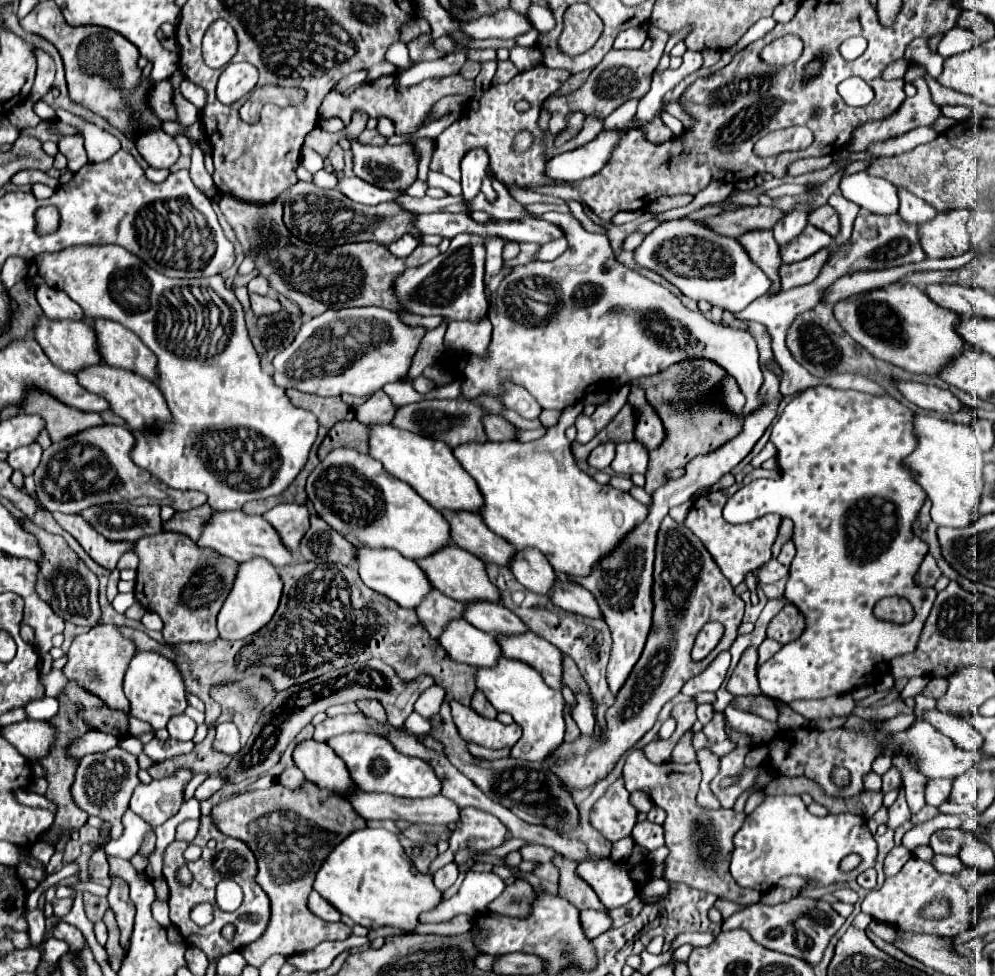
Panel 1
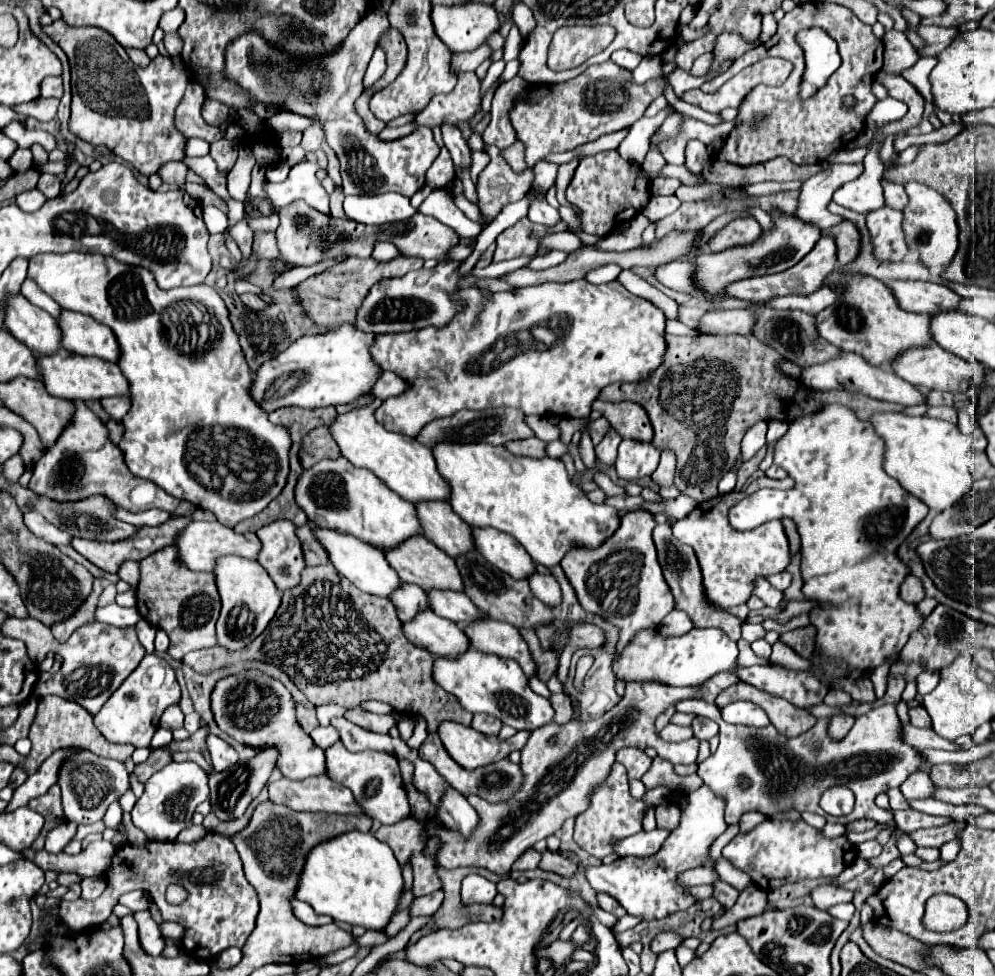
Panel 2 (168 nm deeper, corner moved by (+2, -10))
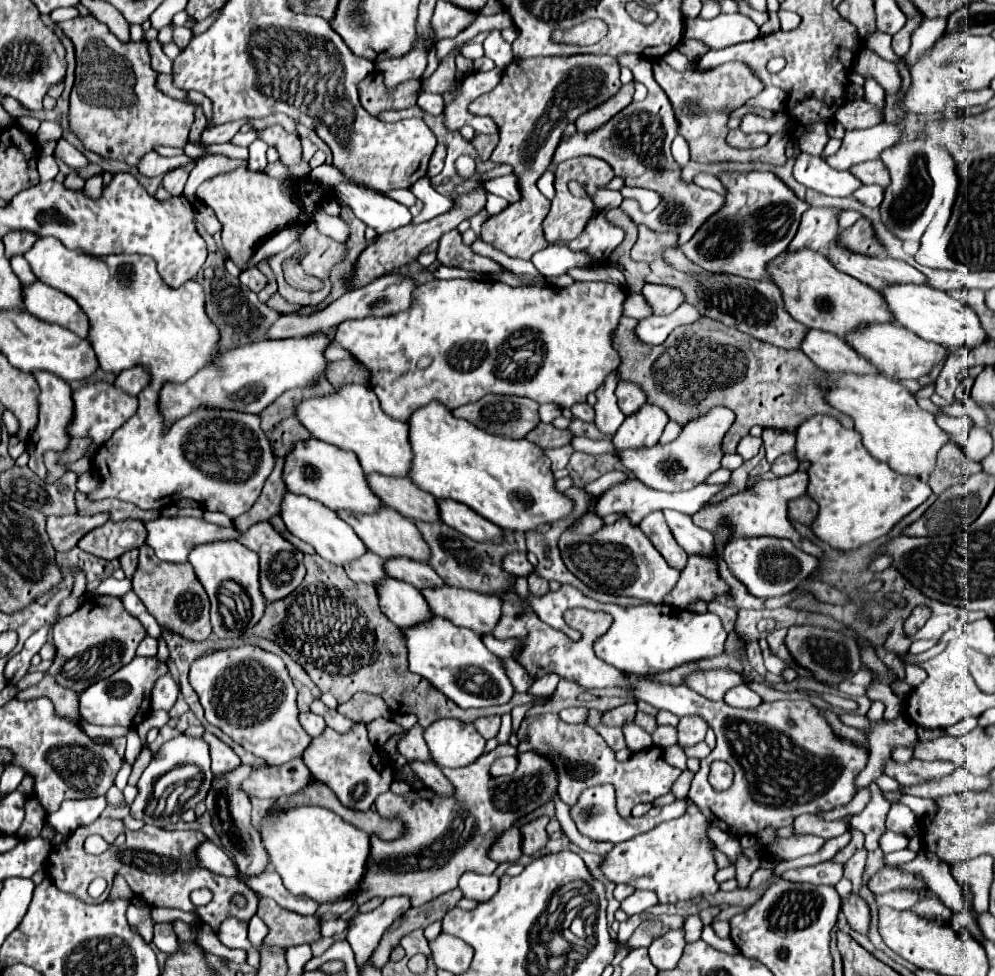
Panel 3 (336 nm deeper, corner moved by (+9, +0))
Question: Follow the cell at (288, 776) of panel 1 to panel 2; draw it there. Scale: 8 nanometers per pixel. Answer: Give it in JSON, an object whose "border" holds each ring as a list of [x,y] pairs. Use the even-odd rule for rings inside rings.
{"border":[[[311,776],[305,780],[281,778],[271,782],[269,798],[299,812],[335,812],[335,814],[361,814],[353,794],[343,784],[327,776]]]}

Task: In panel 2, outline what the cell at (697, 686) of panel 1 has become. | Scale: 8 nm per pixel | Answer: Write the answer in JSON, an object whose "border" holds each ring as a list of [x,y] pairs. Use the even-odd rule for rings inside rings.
{"border":[[[681,700],[675,704],[675,710],[711,718],[719,725],[721,744],[715,754],[699,764],[697,774],[703,778],[705,786],[725,796],[725,822],[729,826],[739,824],[739,818],[749,810],[761,812],[769,818],[787,810],[797,810],[799,814],[815,812],[827,822],[839,824],[849,824],[861,818],[875,820],[879,824],[893,822],[891,810],[877,808],[877,794],[901,786],[901,782],[915,770],[929,772],[921,754],[913,746],[901,742],[901,726],[893,726],[893,704],[883,704],[865,716],[859,716],[849,734],[839,742],[827,734],[829,718],[819,718],[809,732],[787,738],[779,734],[773,724],[767,724],[765,728],[729,724],[721,718],[721,710],[717,706],[703,700]],[[741,778],[749,780],[749,788],[741,786]],[[831,786],[845,786],[855,794],[855,808],[851,814],[837,818],[821,810],[821,794]]]}

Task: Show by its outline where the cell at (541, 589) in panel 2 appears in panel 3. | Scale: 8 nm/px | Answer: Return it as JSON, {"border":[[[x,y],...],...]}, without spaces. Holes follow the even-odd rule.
{"border":[[[524,552],[508,554],[508,556],[504,558],[502,566],[504,566],[506,572],[510,572],[510,574],[514,574],[514,576],[528,576],[528,574],[534,570],[534,566],[528,562],[528,558],[526,558]]]}

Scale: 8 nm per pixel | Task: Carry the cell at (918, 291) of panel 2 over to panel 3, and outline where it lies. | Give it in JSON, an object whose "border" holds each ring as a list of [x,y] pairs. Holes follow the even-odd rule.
{"border":[[[830,244],[826,256],[846,274],[862,280],[870,288],[882,292],[890,284],[926,284],[928,278],[914,266],[888,256],[862,256]]]}

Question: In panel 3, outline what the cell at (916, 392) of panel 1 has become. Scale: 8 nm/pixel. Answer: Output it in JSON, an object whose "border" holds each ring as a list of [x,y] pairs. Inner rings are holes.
{"border":[[[810,330],[800,348],[820,370],[830,374],[880,374],[864,356],[858,356],[846,340],[822,330]]]}

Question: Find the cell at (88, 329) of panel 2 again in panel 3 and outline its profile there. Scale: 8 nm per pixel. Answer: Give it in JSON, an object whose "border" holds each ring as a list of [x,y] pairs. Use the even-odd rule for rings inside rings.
{"border":[[[42,282],[24,286],[24,304],[32,316],[88,338],[88,316],[82,312],[78,302],[64,292],[56,292],[56,288],[50,288]]]}

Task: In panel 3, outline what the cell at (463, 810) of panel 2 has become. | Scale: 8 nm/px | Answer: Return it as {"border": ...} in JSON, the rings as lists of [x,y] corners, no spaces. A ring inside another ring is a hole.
{"border":[[[410,762],[414,772],[420,776],[420,780],[426,784],[426,788],[438,792],[440,796],[452,796],[454,786],[446,780],[442,770],[436,764],[424,764],[424,762]]]}

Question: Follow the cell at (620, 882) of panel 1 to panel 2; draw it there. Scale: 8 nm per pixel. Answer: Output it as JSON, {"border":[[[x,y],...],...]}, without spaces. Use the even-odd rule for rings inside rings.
{"border":[[[597,894],[597,900],[599,900],[599,906],[603,906],[603,910],[607,910],[607,912],[611,912],[611,914],[617,914],[619,918],[627,914],[625,908],[623,908],[615,898],[611,898],[609,894]]]}

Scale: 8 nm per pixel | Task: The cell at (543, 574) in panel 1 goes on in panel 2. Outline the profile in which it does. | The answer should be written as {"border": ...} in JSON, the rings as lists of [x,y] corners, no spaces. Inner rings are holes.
{"border":[[[473,528],[473,544],[485,560],[513,578],[529,578],[529,574],[535,572],[533,560],[525,554],[525,548],[515,538],[509,538],[509,534],[489,528]]]}

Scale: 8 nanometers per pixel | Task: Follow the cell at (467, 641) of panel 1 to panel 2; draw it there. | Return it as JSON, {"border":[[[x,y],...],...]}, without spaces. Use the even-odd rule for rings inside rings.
{"border":[[[421,610],[413,616],[413,620],[401,624],[403,634],[415,646],[431,652],[433,656],[453,656],[469,646],[465,632],[459,630],[455,622],[449,622],[433,610]]]}

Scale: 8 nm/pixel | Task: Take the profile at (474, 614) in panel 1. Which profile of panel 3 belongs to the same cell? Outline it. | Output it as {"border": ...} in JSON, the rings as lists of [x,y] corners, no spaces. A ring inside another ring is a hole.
{"border":[[[402,558],[386,560],[386,572],[392,578],[408,582],[408,584],[412,584],[418,590],[444,586],[444,580],[428,564],[416,562],[416,560],[402,560]]]}

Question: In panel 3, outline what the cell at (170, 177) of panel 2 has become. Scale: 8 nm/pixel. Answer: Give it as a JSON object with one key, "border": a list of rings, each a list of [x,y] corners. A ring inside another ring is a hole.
{"border":[[[178,166],[178,168],[172,168],[170,172],[164,174],[164,188],[172,194],[172,196],[180,196],[182,190],[184,190],[184,184],[186,184],[186,178],[188,178],[188,172]]]}

